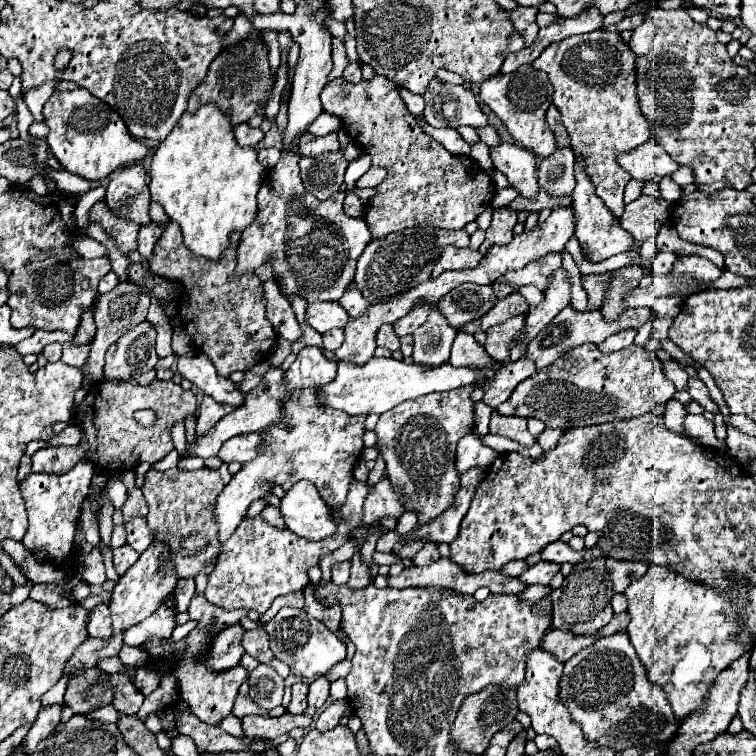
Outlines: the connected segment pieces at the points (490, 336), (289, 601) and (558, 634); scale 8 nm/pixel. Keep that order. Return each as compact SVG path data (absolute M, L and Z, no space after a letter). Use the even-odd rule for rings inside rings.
M513 316L507 322L489 328L485 332L487 334L487 340L485 340L487 354L499 362L505 362L509 358L509 344L515 340L523 324L525 324L523 316Z
M297 591L285 596L281 596L281 598L277 598L273 604L271 604L271 608L269 608L269 612L267 614L263 614L259 620L265 624L265 622L269 622L283 606L288 606L292 608L302 609L304 607L304 597L302 591Z
M549 630L547 636L541 640L541 648L551 652L561 664L565 664L575 652L587 648L593 642L593 636L573 636L571 632L563 630Z

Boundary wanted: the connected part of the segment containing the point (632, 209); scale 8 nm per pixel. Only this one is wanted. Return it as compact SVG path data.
M641 194L635 202L625 206L625 212L621 216L621 226L635 238L635 252L641 250L641 246L655 238L657 226L665 222L671 214L671 204L663 198L653 198Z

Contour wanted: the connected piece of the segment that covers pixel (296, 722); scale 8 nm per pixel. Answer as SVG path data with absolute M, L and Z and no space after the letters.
M285 712L279 718L269 718L269 716L245 716L241 718L243 722L243 730L249 738L267 738L267 740L275 740L283 734L289 734L293 728L301 726L301 728L309 728L313 724L313 718L307 714L295 716Z

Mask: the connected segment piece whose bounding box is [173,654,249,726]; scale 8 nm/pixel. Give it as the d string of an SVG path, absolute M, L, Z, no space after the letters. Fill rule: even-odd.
M189 654L183 658L183 664L173 670L173 674L181 682L181 688L179 688L181 700L185 702L189 712L195 714L201 722L207 722L211 726L219 726L219 722L231 714L233 700L237 698L239 686L249 678L249 672L243 666L235 666L231 670L225 670L225 672L211 672L203 664L191 660Z

